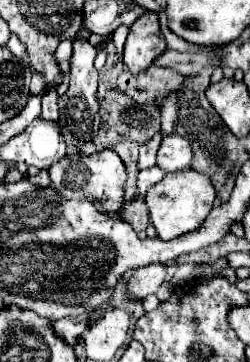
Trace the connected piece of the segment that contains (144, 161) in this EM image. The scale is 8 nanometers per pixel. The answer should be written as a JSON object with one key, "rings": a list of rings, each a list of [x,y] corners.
{"rings":[[[156,132],[152,140],[144,142],[140,146],[140,158],[138,158],[138,168],[150,168],[156,164],[156,150],[162,142],[162,132]]]}

